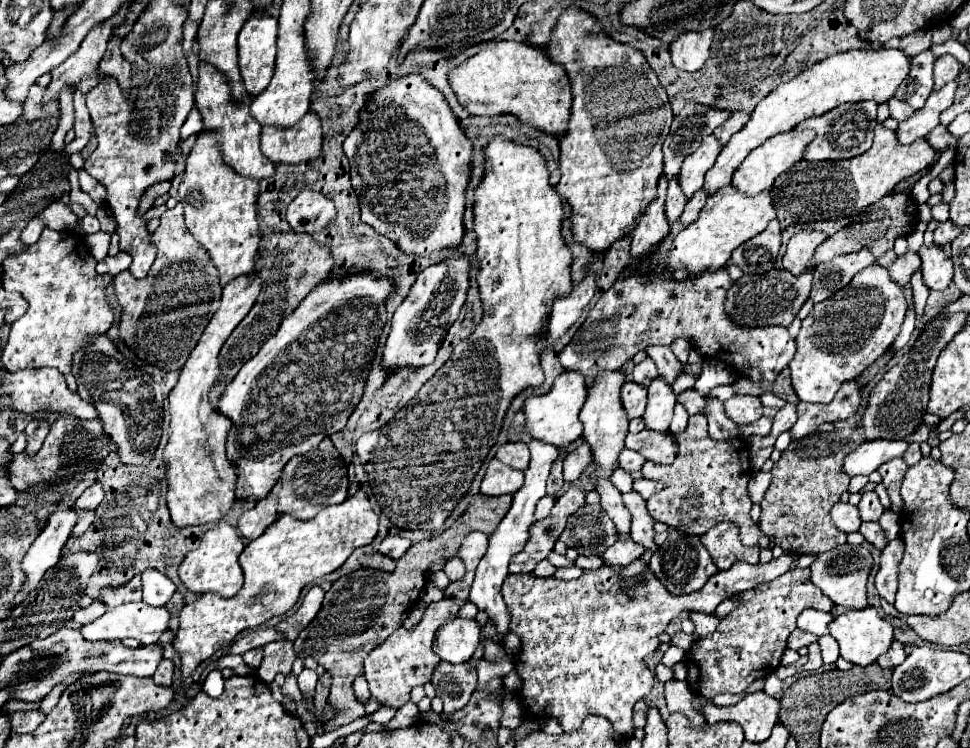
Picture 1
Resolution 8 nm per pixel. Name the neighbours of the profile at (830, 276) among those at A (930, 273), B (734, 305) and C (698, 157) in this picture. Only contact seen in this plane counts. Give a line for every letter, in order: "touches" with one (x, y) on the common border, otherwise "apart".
A: apart
B: touches (811, 284)
C: apart

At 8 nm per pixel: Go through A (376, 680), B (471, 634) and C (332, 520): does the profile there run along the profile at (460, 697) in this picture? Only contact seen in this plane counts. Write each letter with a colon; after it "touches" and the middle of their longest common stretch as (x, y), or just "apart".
A: touches (433, 670)
B: touches (454, 663)
C: apart

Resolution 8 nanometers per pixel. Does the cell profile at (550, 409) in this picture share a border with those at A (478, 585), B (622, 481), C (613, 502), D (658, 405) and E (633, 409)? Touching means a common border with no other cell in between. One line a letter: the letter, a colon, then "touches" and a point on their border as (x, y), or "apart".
A: touches (545, 441)
B: apart
C: touches (580, 411)
D: apart
E: apart

